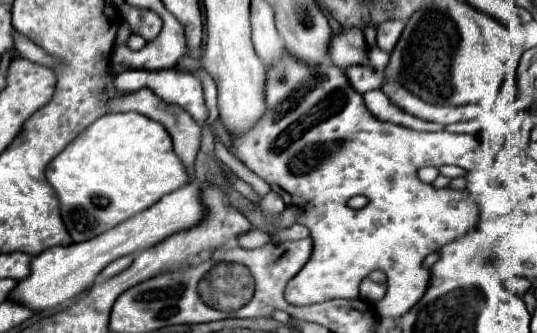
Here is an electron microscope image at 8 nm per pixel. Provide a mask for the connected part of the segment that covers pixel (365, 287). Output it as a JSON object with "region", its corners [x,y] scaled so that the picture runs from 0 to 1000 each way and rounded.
{"region":[[[682,835],[670,853],[670,895],[682,907],[704,907],[719,883],[719,853],[700,853],[689,835]]]}

